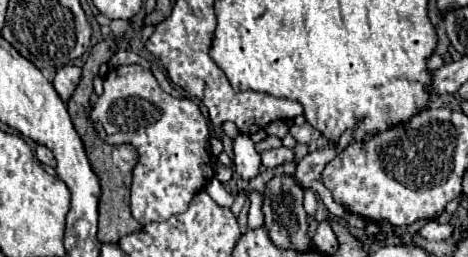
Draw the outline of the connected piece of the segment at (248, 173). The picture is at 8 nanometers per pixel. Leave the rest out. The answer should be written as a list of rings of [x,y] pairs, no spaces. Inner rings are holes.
[[[239,135],[233,143],[233,169],[243,179],[253,179],[261,169],[261,157],[249,135]]]

